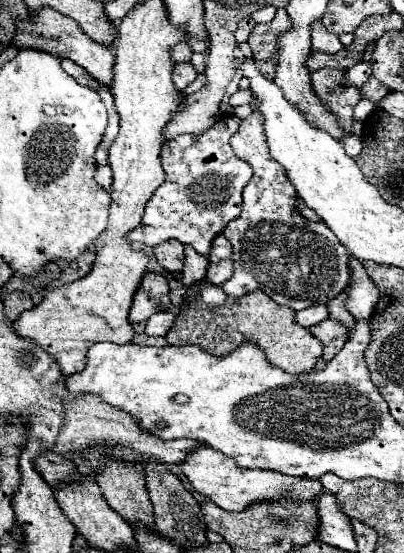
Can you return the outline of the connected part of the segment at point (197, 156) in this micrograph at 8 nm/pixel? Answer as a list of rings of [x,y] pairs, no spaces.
[[[225,115],[197,139],[193,135],[181,135],[163,143],[161,165],[167,179],[147,201],[143,219],[127,233],[127,241],[157,247],[167,239],[177,239],[195,247],[201,255],[209,253],[213,237],[241,213],[241,191],[253,177],[249,163],[237,159],[229,145],[239,123],[235,115]]]

